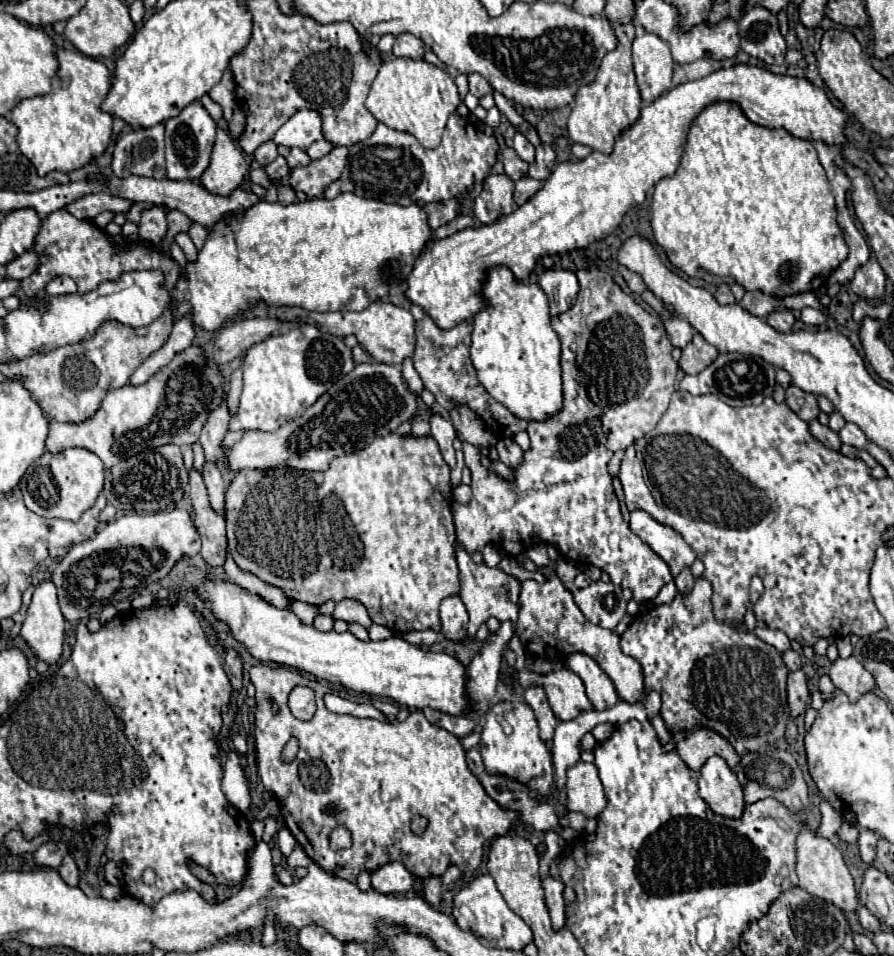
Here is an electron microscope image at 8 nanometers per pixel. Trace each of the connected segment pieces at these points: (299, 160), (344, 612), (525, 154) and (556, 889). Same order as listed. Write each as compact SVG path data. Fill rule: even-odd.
M292 148L292 150L290 150L290 156L288 156L286 160L288 160L290 170L294 170L294 168L298 168L298 166L306 166L306 164L310 164L308 154L306 154L304 150L300 150L300 148Z
M340 600L334 614L336 620L346 620L346 622L362 622L364 628L368 628L372 624L366 608L358 602L358 600Z
M520 132L514 134L514 146L512 148L518 152L518 156L522 160L526 160L530 164L534 162L534 146L528 142L528 138L524 134L520 134Z
M546 876L544 880L544 894L546 894L546 906L550 912L550 920L552 920L552 928L554 932L558 932L560 928L564 928L564 884L560 880L556 880L554 876Z

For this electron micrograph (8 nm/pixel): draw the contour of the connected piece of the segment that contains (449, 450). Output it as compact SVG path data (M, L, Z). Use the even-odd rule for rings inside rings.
M430 414L430 428L432 428L432 438L438 442L440 446L440 452L446 460L446 464L450 468L456 466L456 458L454 458L454 448L452 448L452 440L456 438L456 432L454 432L454 426L444 420L440 414Z

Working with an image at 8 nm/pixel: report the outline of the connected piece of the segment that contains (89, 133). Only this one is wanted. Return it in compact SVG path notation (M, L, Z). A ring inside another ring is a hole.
M58 48L56 56L60 70L52 80L50 94L22 100L8 114L8 120L18 126L20 152L34 164L40 176L46 176L52 170L68 174L82 168L108 148L112 136L114 118L100 108L112 86L106 64L64 48Z

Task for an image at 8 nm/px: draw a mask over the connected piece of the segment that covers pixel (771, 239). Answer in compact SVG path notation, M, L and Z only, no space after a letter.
M734 102L710 104L696 116L696 120L690 126L688 142L684 146L684 156L682 156L682 162L680 162L676 174L662 178L654 186L652 196L654 196L654 222L650 218L650 224L652 224L654 239L662 246L668 260L676 268L680 268L682 272L686 272L692 278L702 278L704 282L710 282L710 284L722 284L722 282L734 284L736 282L744 290L760 290L764 294L776 296L776 298L784 298L784 296L792 296L792 294L800 294L800 292L814 292L814 290L826 286L830 272L834 268L838 268L838 264L842 260L846 260L846 256L848 256L848 244L844 242L842 228L836 222L836 202L832 196L832 188L830 188L824 168L818 162L814 142L796 138L790 132L786 132L784 128L774 130L774 128L754 124L746 118L742 108Z

